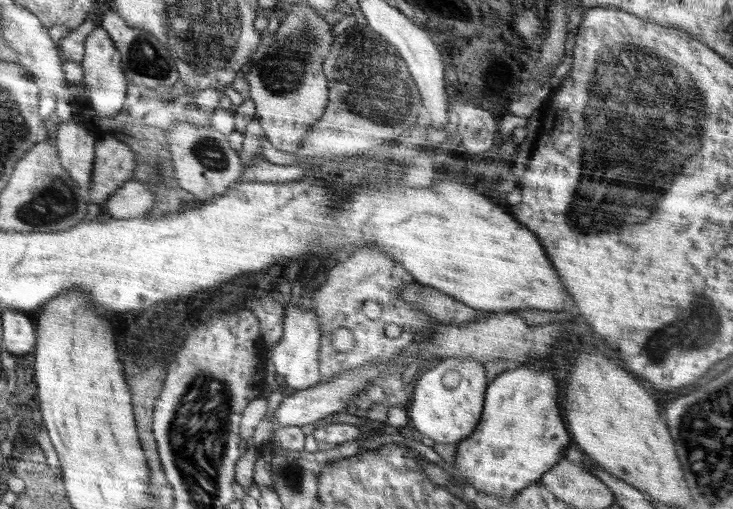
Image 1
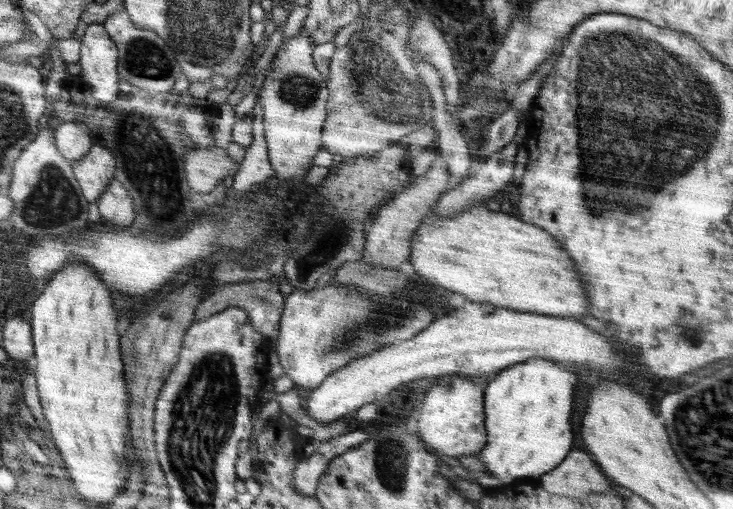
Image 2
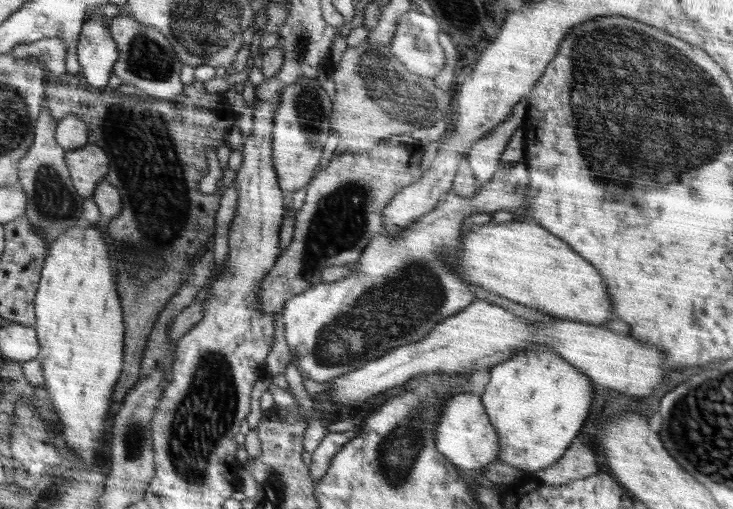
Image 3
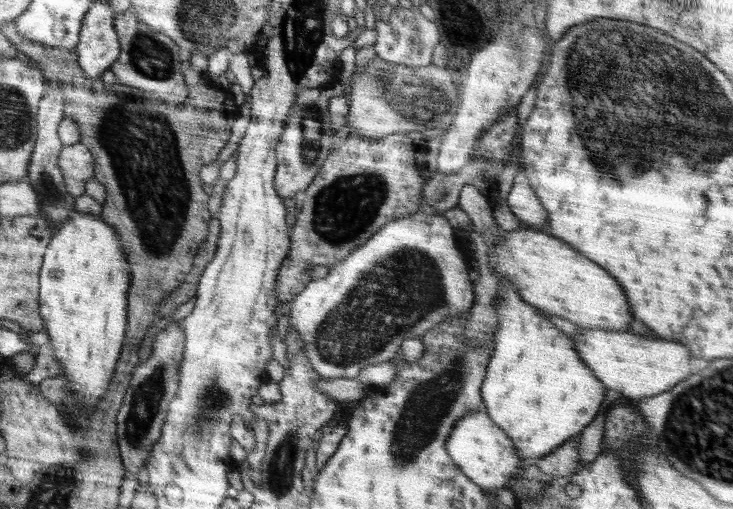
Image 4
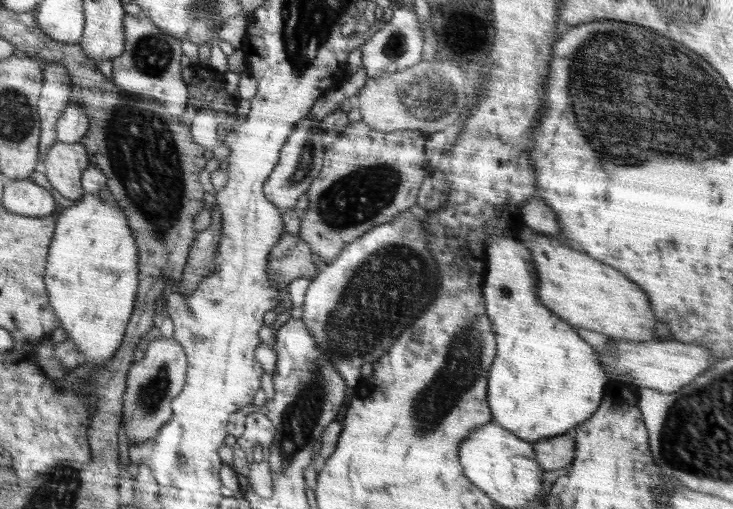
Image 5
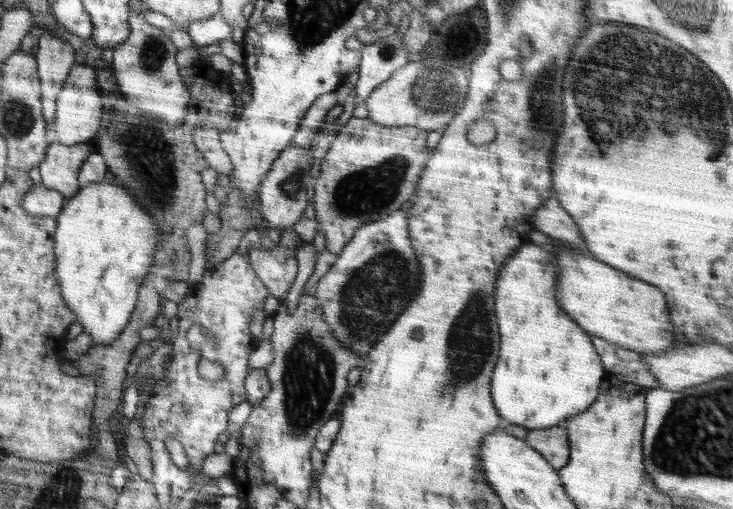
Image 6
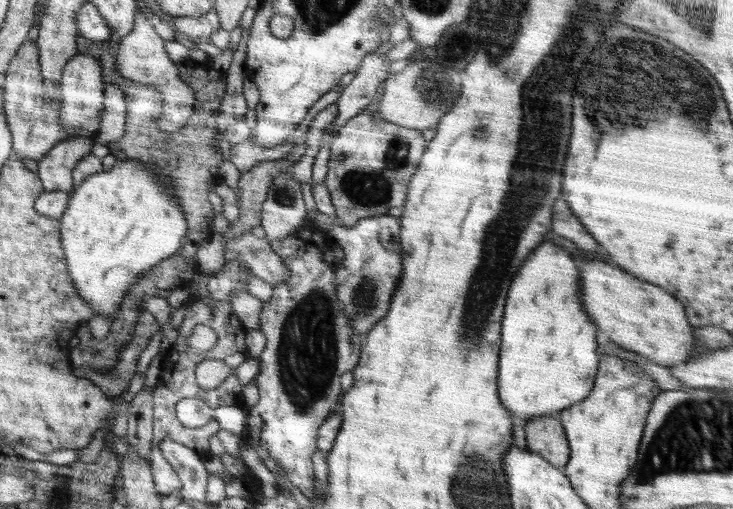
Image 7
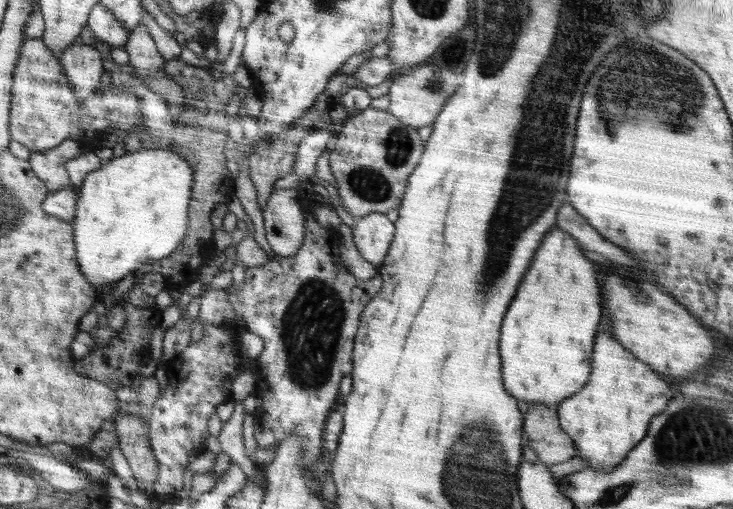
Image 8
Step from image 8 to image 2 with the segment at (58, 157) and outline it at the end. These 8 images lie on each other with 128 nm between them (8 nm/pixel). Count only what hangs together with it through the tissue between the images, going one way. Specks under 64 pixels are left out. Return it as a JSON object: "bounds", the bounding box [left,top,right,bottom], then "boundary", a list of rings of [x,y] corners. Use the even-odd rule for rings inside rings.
{"bounds":[71,144,118,202],"boundary":[[[94,144],[86,156],[71,164],[82,194],[88,202],[96,201],[106,190],[114,179],[117,166],[118,162],[111,150]]]}

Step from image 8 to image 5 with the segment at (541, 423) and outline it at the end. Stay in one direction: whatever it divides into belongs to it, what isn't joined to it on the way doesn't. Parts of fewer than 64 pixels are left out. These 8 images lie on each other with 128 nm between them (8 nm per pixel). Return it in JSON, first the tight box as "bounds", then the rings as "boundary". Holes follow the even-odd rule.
{"bounds":[535,431,575,471],"boundary":[[[572,431],[535,442],[536,460],[545,471],[568,467],[575,455],[575,436]]]}

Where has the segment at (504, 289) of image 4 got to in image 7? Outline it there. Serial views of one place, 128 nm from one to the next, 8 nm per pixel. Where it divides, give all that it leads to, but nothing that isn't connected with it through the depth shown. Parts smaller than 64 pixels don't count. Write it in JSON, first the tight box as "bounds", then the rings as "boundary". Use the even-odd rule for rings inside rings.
{"bounds":[498,240,601,421],"boundary":[[[546,240],[521,264],[510,283],[503,312],[504,332],[501,334],[500,362],[498,362],[498,394],[511,416],[529,421],[541,416],[557,417],[558,413],[584,400],[592,390],[599,365],[598,344],[601,339],[595,322],[580,302],[578,268],[572,256]]]}

